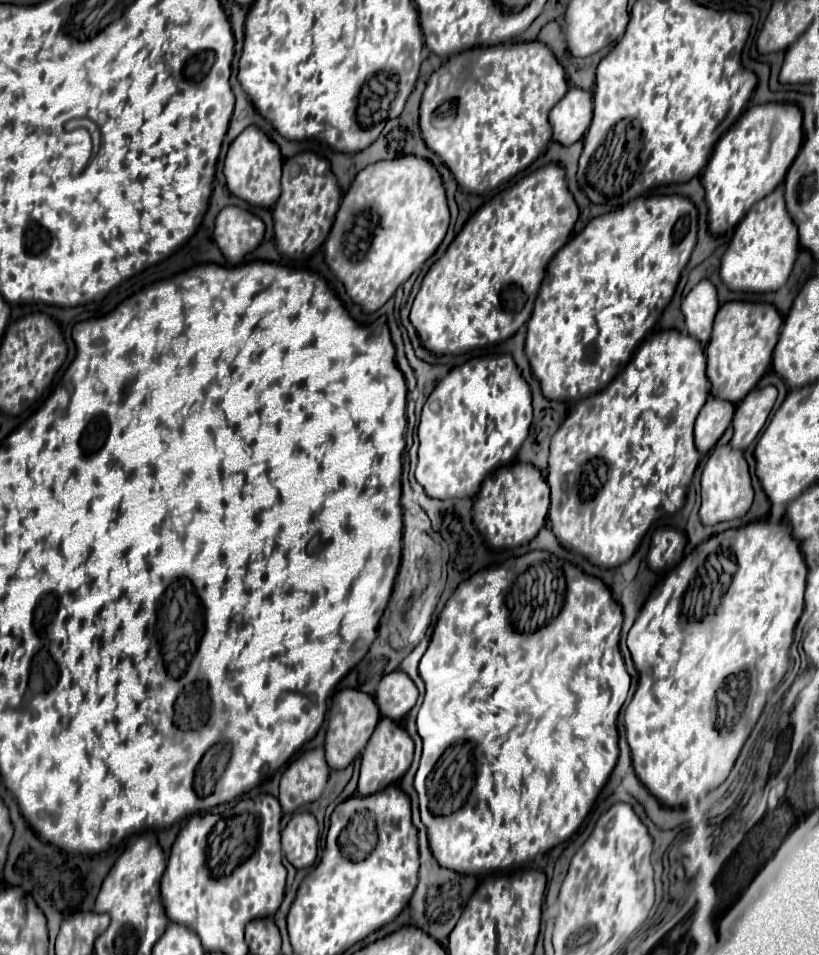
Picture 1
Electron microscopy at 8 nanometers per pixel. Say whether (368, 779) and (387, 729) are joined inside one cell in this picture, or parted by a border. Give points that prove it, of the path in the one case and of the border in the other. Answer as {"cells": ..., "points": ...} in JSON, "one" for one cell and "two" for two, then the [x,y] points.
{"cells":"one","points":[[369,755]]}

